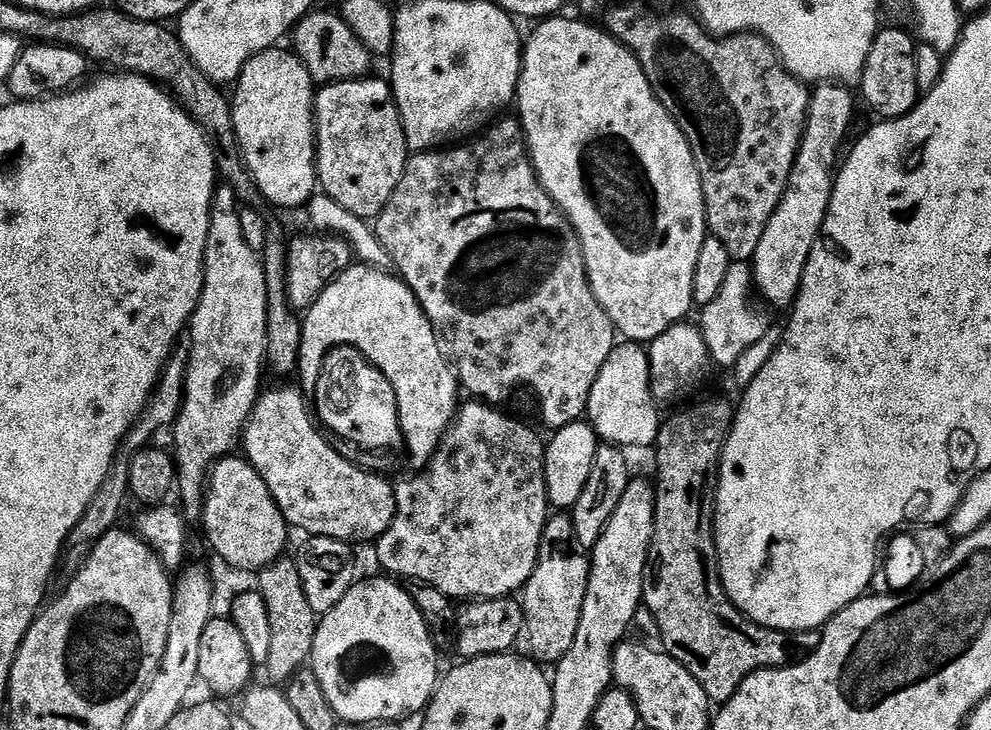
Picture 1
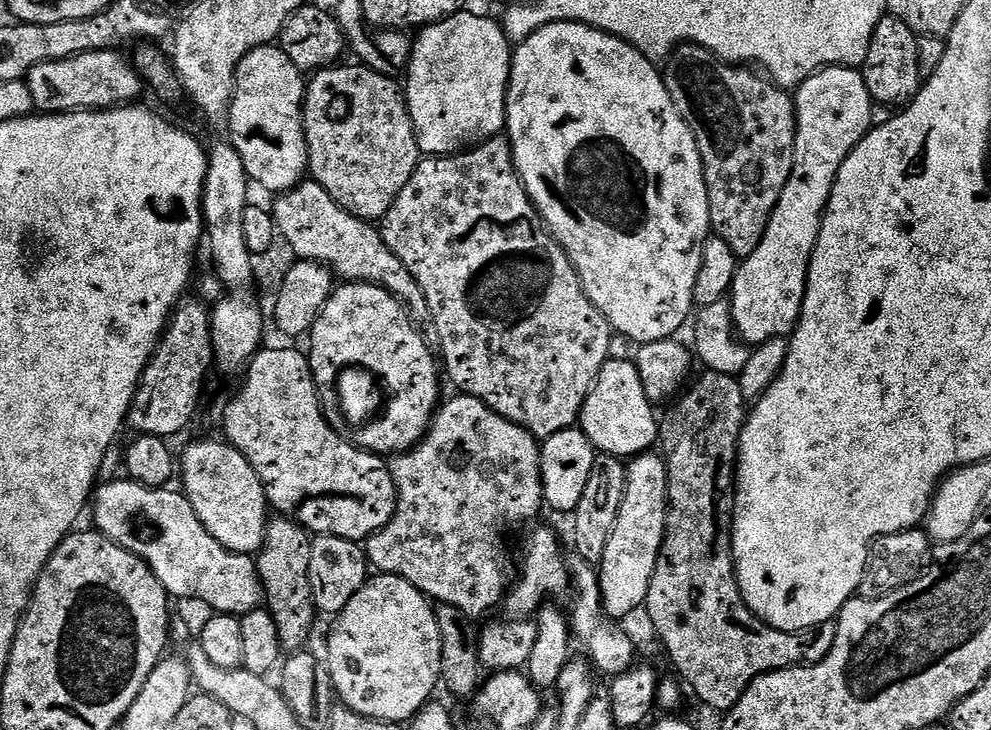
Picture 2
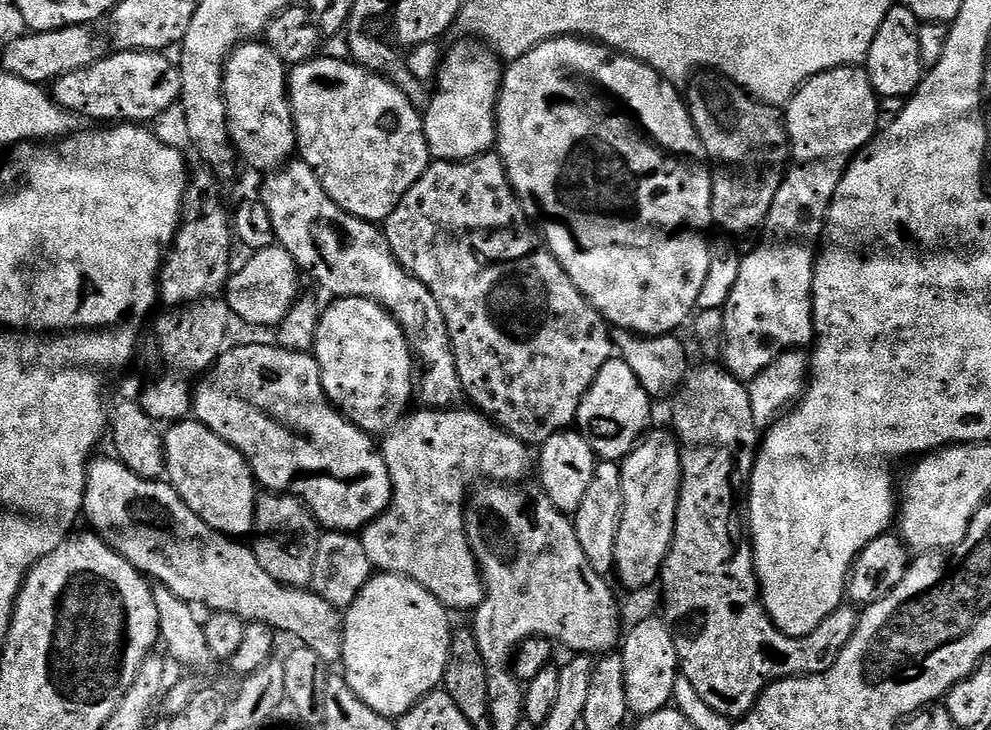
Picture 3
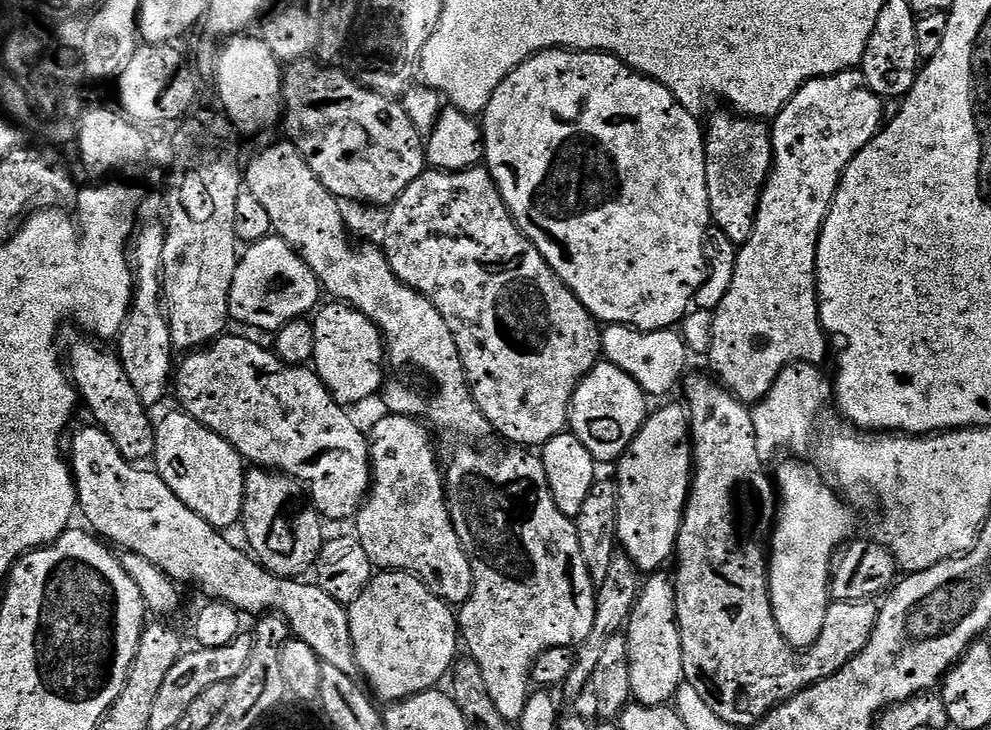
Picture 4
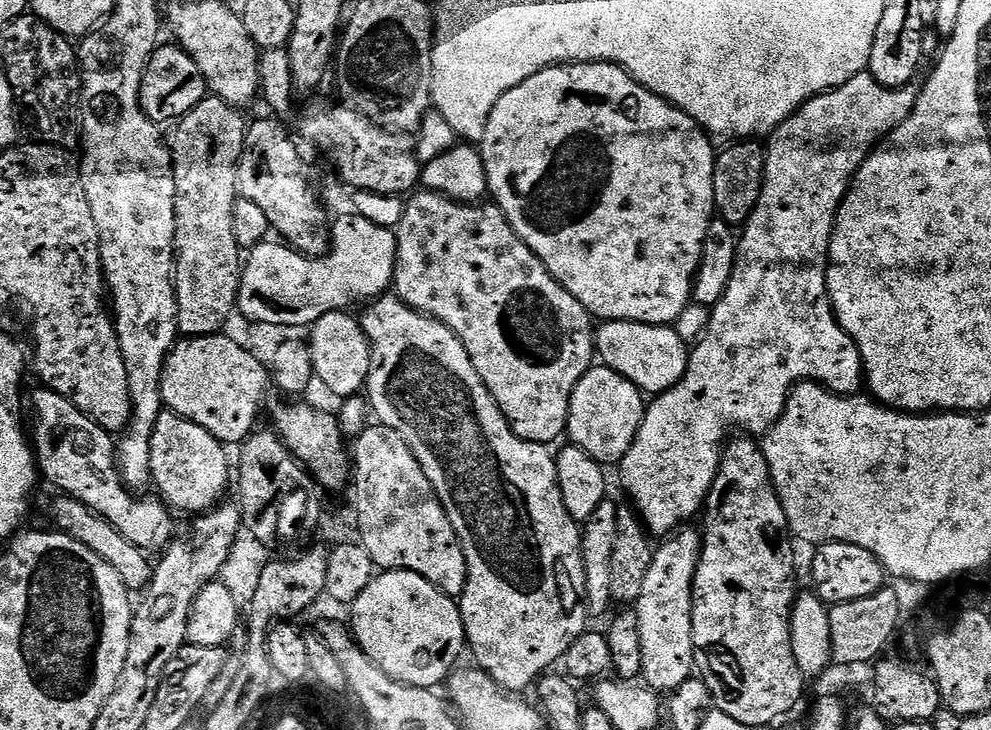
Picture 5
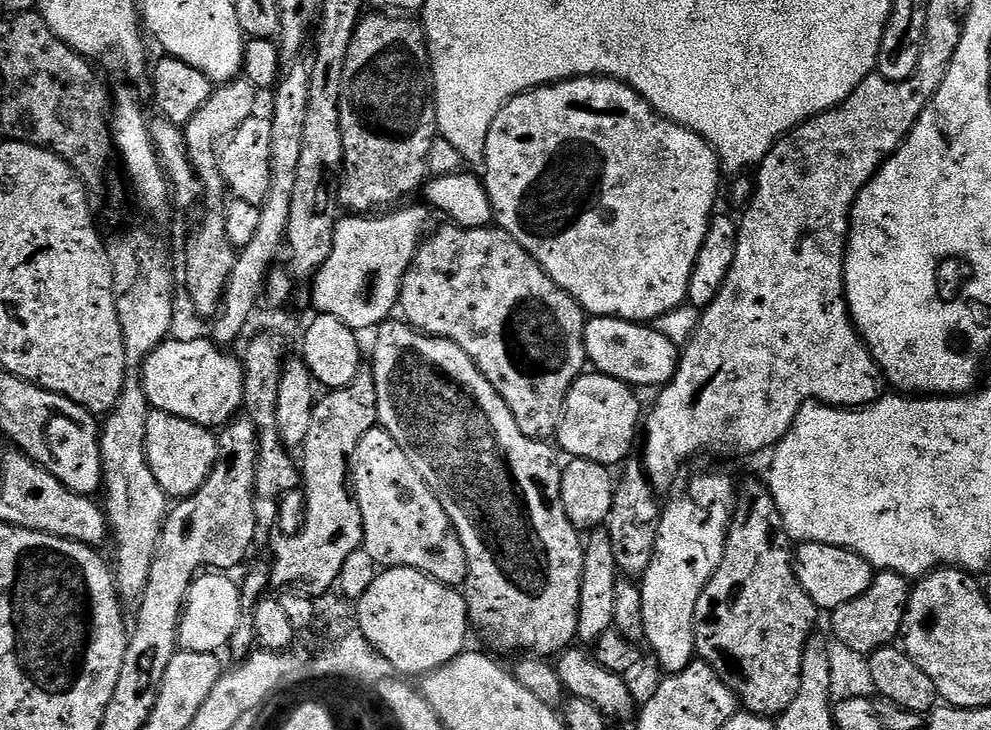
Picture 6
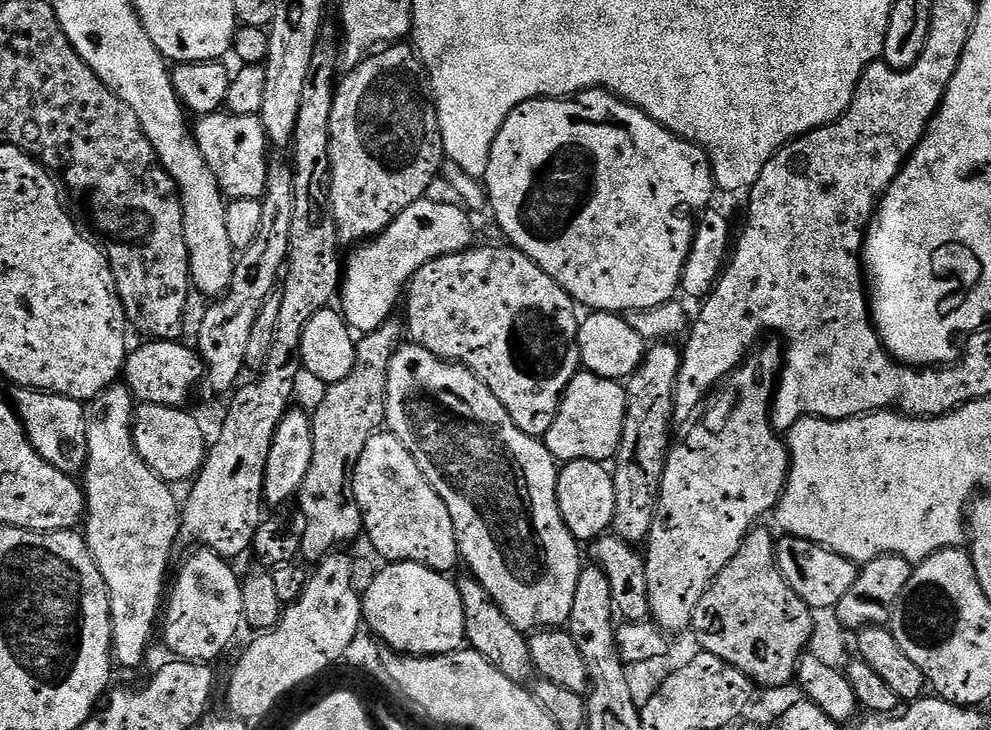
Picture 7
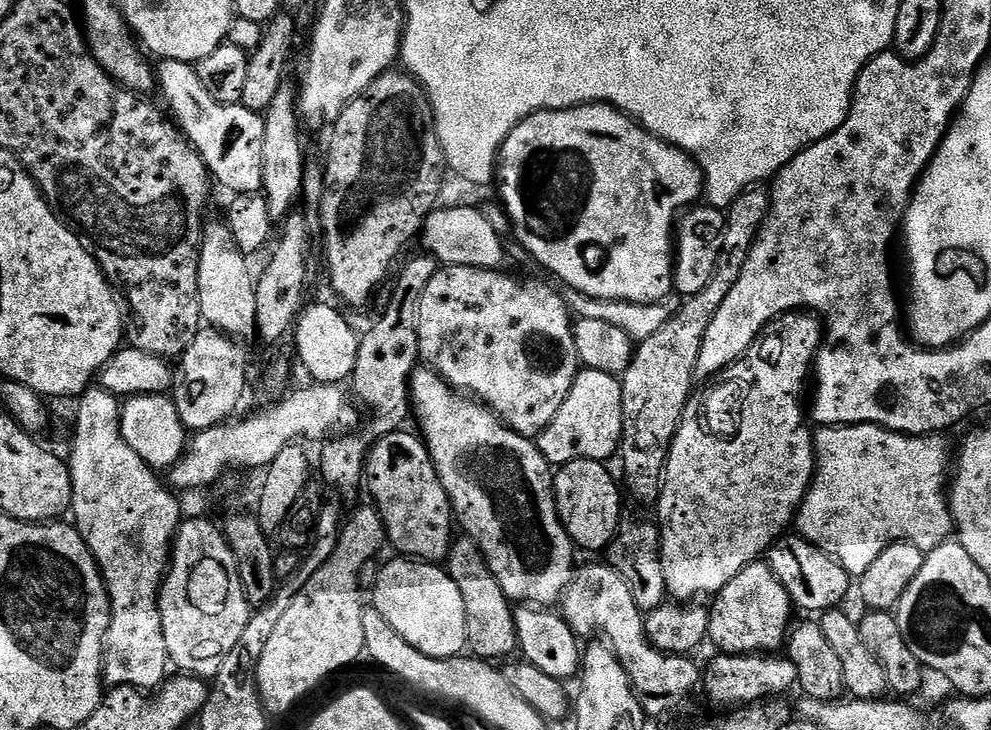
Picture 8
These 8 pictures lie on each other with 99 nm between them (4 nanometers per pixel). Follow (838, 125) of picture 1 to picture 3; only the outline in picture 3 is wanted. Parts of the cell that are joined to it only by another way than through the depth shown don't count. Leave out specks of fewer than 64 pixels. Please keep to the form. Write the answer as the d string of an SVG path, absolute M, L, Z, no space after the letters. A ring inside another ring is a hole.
M860 66L826 70L810 78L788 101L790 163L764 222L760 245L741 259L738 282L722 309L723 363L739 380L750 382L783 352L804 350L813 343L812 283L828 207L849 162L878 131L879 103L867 71Z

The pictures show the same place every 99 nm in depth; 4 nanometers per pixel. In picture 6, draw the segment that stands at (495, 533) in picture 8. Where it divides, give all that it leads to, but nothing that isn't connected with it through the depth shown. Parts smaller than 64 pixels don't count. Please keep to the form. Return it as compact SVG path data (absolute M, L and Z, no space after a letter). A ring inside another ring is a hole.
M400 318L385 320L375 329L374 335L376 335L376 345L372 348L370 370L374 374L375 385L378 386L378 424L395 438L398 446L402 446L406 458L410 458L410 462L414 462L414 470L418 470L418 474L422 474L422 478L428 483L430 490L446 510L452 528L458 534L458 538L466 550L468 577L464 579L462 595L468 607L471 627L475 631L477 628L484 635L485 642L500 652L535 654L541 658L555 657L577 639L578 602L580 601L585 545L581 529L575 528L570 522L570 518L566 518L566 510L562 506L560 497L562 468L559 463L556 465L557 449L553 445L552 449L551 443L535 440L522 434L510 406L506 406L506 402L496 393L494 386L490 386L487 378L476 369L475 362L468 357L466 350L462 350L454 342L437 336L427 336L425 332L416 331L411 324Z

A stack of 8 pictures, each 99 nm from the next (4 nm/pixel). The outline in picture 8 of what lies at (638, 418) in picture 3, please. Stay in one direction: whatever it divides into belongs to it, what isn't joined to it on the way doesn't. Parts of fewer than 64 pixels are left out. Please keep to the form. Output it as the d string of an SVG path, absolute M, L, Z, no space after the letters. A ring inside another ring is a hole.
M584 368L577 371L572 378L572 387L560 403L560 408L549 422L547 428L538 437L540 453L552 466L563 466L570 460L607 461L607 456L615 457L620 447L622 434L622 396L619 379L613 373L603 372L597 368Z

